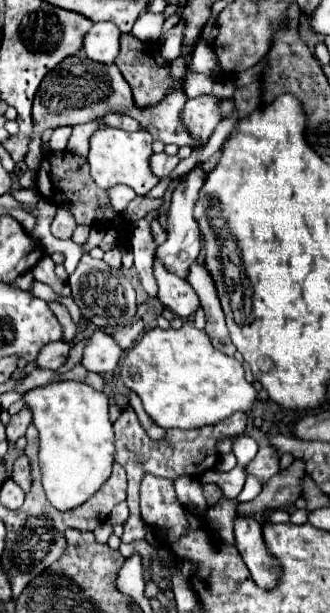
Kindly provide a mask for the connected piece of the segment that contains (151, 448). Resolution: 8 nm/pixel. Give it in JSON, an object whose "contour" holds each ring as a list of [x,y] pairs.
{"contour":[[[132,409],[124,411],[118,421],[114,423],[116,431],[116,463],[120,463],[126,473],[128,473],[128,507],[130,507],[130,517],[124,523],[124,535],[122,541],[130,543],[136,539],[146,537],[146,523],[140,519],[140,509],[138,509],[138,497],[140,497],[140,483],[144,475],[154,475],[154,477],[166,477],[166,479],[178,479],[180,475],[192,475],[200,477],[208,469],[212,469],[218,461],[218,451],[216,451],[216,441],[228,435],[238,435],[246,427],[246,413],[234,413],[228,419],[216,423],[216,425],[204,425],[196,429],[172,429],[166,431],[164,441],[152,441],[146,431],[140,427],[138,417]]]}

